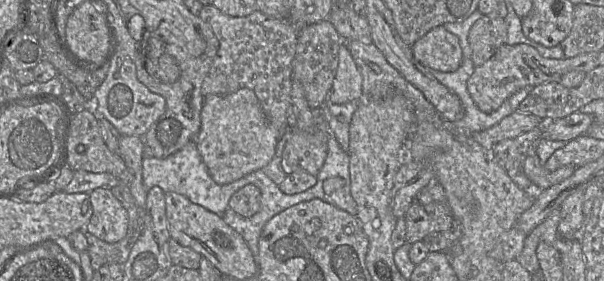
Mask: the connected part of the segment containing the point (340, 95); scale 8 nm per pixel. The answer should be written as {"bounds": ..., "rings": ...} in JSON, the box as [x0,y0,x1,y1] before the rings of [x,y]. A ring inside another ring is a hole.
{"bounds":[328,42,363,104],"rings":[[[342,42],[338,58],[338,67],[328,101],[330,104],[359,101],[363,92],[363,77],[346,42]]]}

